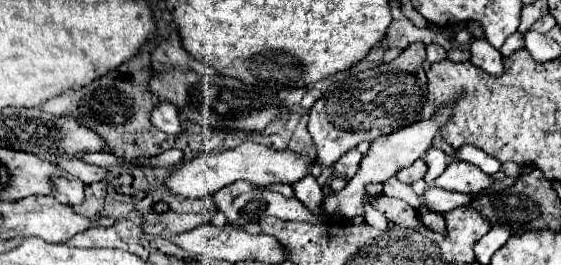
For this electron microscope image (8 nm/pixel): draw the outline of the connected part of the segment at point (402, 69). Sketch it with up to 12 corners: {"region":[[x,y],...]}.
{"region":[[425,44],[309,112],[323,168],[421,118]]}

